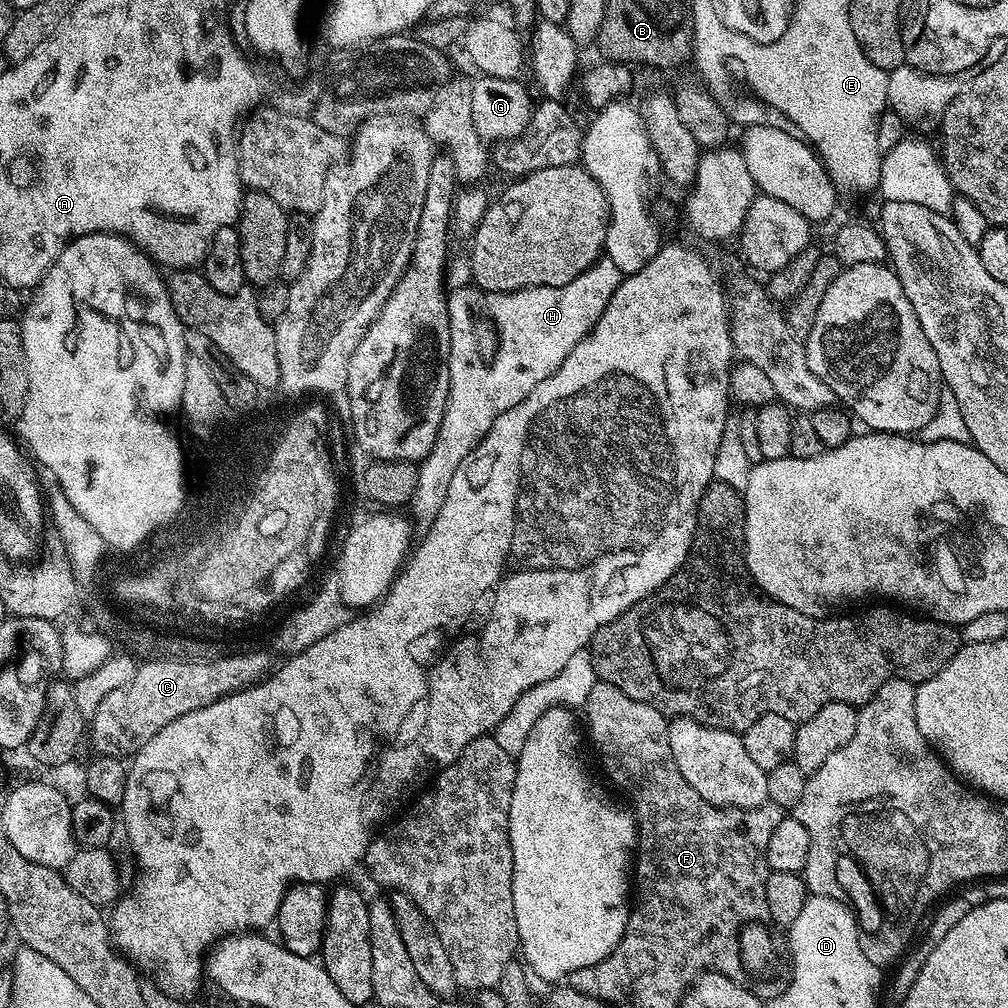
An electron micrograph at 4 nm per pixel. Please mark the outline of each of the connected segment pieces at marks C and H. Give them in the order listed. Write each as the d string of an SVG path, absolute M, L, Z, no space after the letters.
M251 650L243 654L223 655L217 663L177 664L167 663L162 658L148 660L137 667L134 678L116 690L106 694L97 712L90 719L90 740L96 747L95 751L102 756L131 757L147 740L154 738L162 726L170 726L170 722L177 720L182 714L190 714L190 710L198 710L202 706L210 706L223 696L229 696L231 692L238 692L241 688L250 688L253 684L259 684L273 671L273 653L265 650Z
M601 258L578 274L574 282L566 282L566 286L487 293L483 297L484 308L496 319L496 332L500 335L496 353L489 364L484 364L476 345L472 307L476 304L477 293L468 286L448 292L450 390L438 438L434 438L430 454L418 464L417 486L410 501L413 521L431 522L438 518L438 510L442 510L442 502L446 502L450 481L454 474L458 474L458 466L462 466L464 459L479 446L490 426L494 426L498 414L506 414L506 410L518 406L538 382L550 378L550 374L566 362L566 354L570 354L570 350L574 350L574 346L592 331L598 318L602 318L621 279L618 266Z

